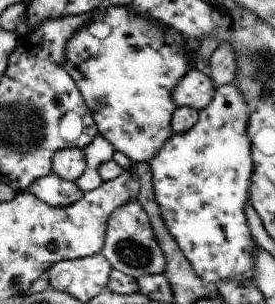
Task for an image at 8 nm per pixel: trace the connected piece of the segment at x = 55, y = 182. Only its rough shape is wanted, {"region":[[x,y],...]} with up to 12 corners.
{"region":[[49,172],[29,185],[51,207],[67,207],[84,192],[72,181]]}

